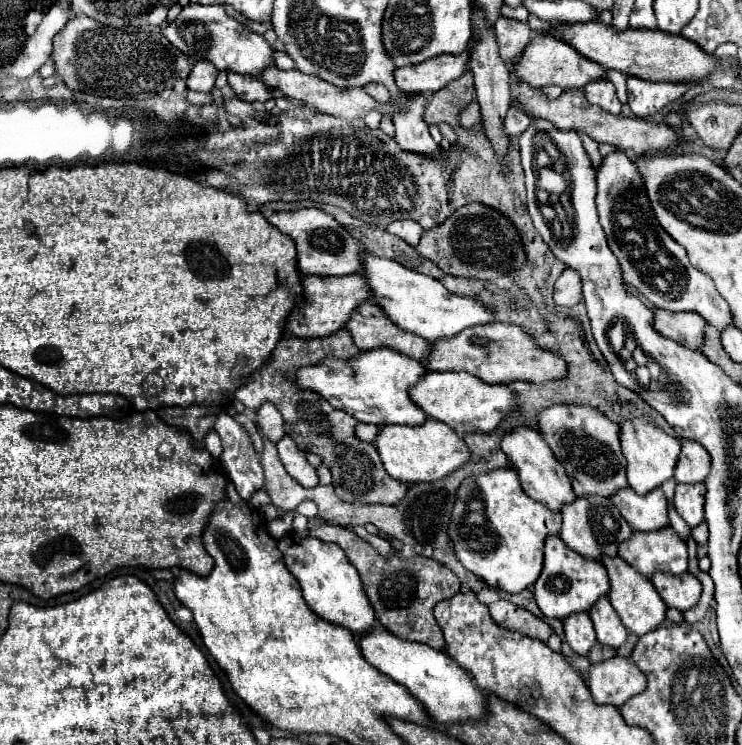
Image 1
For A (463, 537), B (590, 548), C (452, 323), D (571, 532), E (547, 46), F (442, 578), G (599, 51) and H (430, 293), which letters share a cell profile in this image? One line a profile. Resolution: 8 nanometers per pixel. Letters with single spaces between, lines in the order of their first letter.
A
B D
C H
E
F
G

